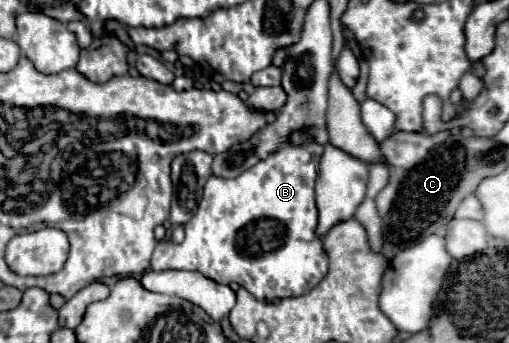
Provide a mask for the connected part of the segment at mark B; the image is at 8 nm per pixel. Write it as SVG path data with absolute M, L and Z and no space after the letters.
M307 143L307 145L301 145L301 147L285 145L283 149L271 153L267 159L259 161L257 165L253 165L251 169L247 169L245 173L241 173L241 175L235 177L235 179L217 179L217 177L207 179L205 191L203 191L203 199L201 199L201 203L199 203L199 209L197 209L197 213L193 215L193 219L189 219L189 223L185 223L185 239L183 239L179 245L173 243L171 239L159 241L157 247L155 247L153 259L151 259L153 271L165 271L165 269L187 269L187 271L193 271L193 269L197 269L199 273L203 273L207 279L213 279L215 283L221 283L221 285L237 283L237 285L245 287L245 289L247 289L253 297L257 297L259 301L271 301L271 299L279 299L279 297L299 297L299 295L309 293L309 291L327 275L327 269L329 269L329 257L327 257L327 253L325 253L325 249L323 249L323 241L321 241L321 237L315 233L315 229L317 229L315 179L317 179L317 173L319 173L321 155L323 155L323 145L321 145L321 143Z

